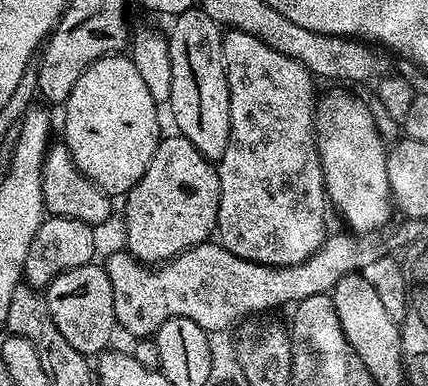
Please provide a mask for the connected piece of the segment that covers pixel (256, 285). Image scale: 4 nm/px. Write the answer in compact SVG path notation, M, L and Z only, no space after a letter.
M349 231L337 235L330 234L323 245L301 264L271 265L261 264L259 261L245 260L233 255L224 245L208 239L202 245L194 245L186 249L178 257L156 264L152 267L138 257L131 256L126 251L111 253L105 260L105 268L109 275L109 287L113 287L113 311L115 324L120 330L132 333L132 338L152 336L165 323L174 317L193 319L197 327L201 327L209 335L216 335L222 329L227 329L236 320L244 320L252 316L253 311L265 311L281 305L295 305L311 295L330 293L337 283L347 274L362 271L369 264L383 255L376 238L356 234Z

